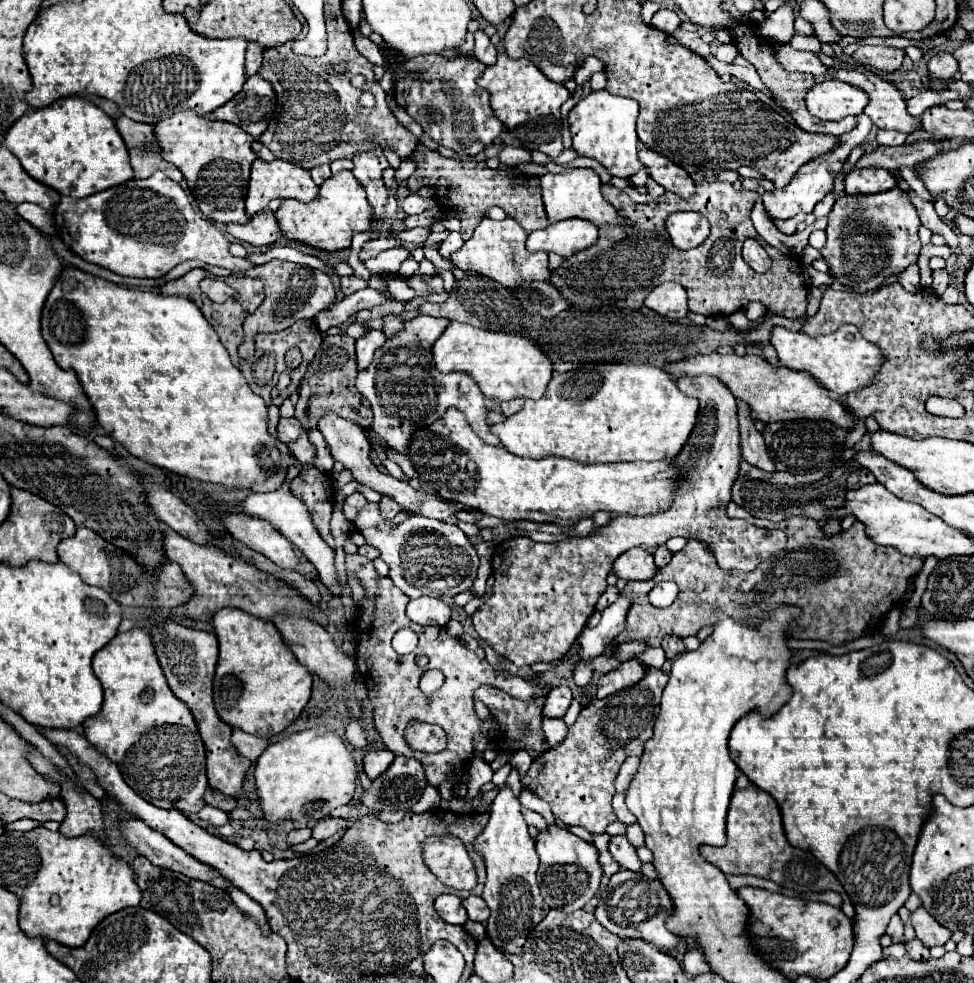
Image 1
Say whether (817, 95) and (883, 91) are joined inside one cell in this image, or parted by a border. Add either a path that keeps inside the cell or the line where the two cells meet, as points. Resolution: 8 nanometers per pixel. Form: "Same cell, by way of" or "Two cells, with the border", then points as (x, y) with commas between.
Two cells, with the border (834, 79), (856, 86), (856, 88), (868, 94), (869, 102), (864, 113)

